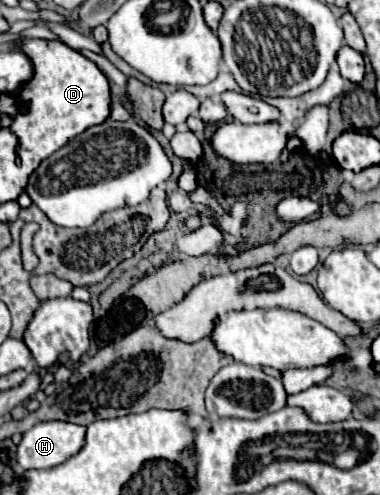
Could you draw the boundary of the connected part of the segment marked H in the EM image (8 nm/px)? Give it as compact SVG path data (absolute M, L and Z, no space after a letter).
M46 421L34 425L30 431L22 435L22 443L18 445L18 465L20 469L52 469L72 455L76 455L84 447L86 439L86 427L76 425L76 423L66 423L66 421Z

